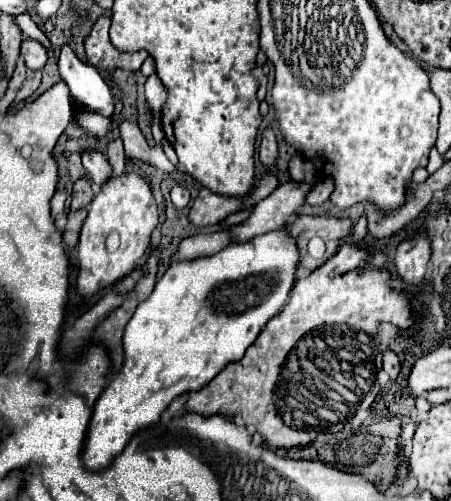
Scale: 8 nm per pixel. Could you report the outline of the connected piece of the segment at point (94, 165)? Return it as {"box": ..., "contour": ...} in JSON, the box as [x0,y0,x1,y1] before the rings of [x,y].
{"box":[81,151,113,187],"contour":[[[87,151],[87,153],[83,153],[81,157],[83,157],[83,167],[85,167],[85,171],[89,173],[91,181],[93,181],[97,187],[103,187],[103,185],[111,179],[111,175],[113,175],[111,165],[107,163],[105,155],[101,155],[99,151]]]}

